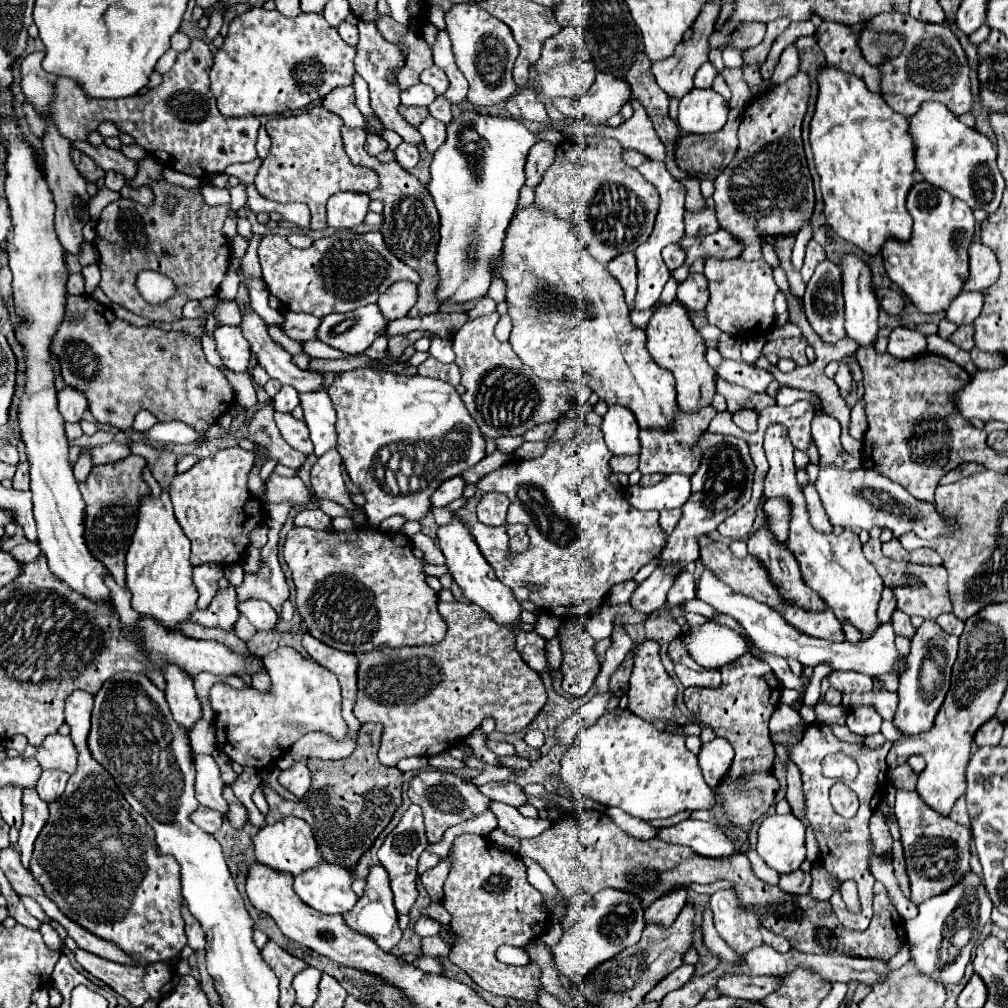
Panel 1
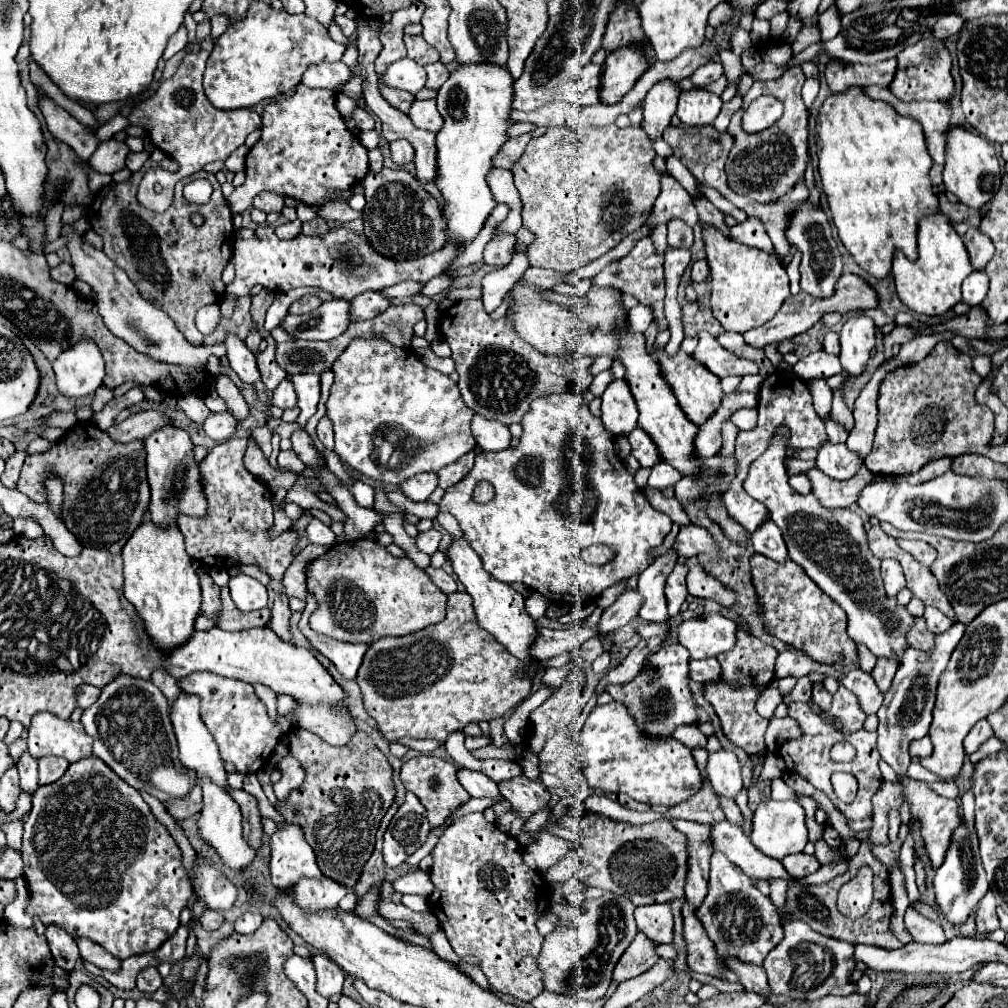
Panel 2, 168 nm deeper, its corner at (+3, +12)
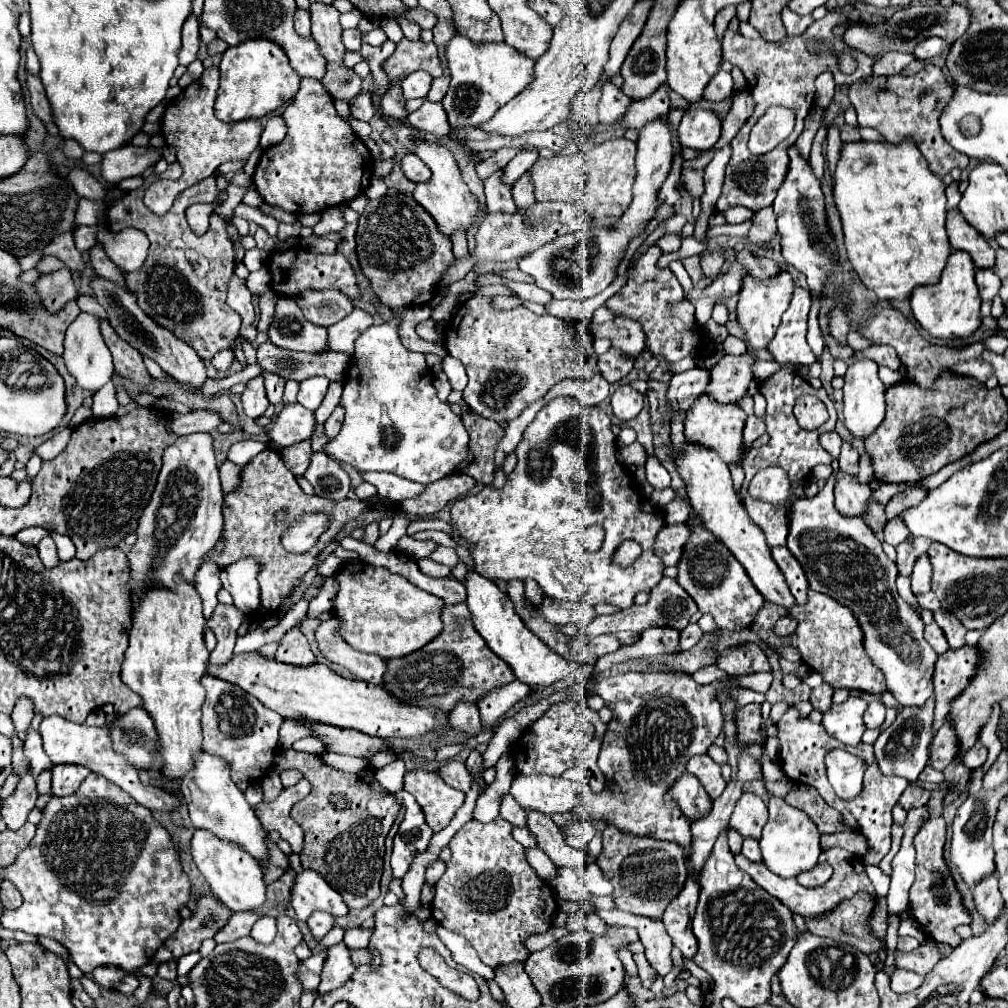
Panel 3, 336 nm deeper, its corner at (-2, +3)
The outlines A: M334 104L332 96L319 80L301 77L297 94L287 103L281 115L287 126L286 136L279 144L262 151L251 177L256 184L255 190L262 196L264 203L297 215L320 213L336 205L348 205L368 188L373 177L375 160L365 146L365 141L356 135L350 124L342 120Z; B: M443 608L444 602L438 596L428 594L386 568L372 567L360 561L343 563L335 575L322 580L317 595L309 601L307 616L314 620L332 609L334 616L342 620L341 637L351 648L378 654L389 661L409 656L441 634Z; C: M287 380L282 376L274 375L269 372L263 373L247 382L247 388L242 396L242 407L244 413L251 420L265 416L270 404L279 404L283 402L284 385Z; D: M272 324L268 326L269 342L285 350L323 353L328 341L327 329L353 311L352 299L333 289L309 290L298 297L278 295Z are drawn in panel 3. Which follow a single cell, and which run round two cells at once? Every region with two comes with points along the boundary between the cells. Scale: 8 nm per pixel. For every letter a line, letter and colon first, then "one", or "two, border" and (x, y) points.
A: one
B: two, border (335, 575), (338, 582), (338, 590), (332, 603), (332, 609)
C: two, border (262, 374), (265, 394), (271, 402)
D: two, border (295, 297), (295, 303), (300, 308), (302, 314), (311, 323), (321, 325), (326, 329)

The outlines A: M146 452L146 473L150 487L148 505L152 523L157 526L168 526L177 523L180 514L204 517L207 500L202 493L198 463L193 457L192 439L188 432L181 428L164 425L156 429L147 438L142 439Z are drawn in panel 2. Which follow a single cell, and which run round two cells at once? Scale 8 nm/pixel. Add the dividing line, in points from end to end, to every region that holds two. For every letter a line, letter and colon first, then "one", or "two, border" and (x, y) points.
A: one

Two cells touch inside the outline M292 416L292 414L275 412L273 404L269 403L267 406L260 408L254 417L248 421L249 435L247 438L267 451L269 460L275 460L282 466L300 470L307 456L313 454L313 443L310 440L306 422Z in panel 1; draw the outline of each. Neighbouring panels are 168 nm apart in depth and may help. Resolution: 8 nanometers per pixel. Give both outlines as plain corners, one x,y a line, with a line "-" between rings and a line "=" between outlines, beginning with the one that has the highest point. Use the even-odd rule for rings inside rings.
272,403
260,408
248,421
248,439
267,451
267,458
275,460
282,466
300,470
307,456
290,447
274,421
275,409
=
275,412
274,421
284,441
300,454
309,456
313,454
313,443
310,440
309,429
305,421
292,416
292,414

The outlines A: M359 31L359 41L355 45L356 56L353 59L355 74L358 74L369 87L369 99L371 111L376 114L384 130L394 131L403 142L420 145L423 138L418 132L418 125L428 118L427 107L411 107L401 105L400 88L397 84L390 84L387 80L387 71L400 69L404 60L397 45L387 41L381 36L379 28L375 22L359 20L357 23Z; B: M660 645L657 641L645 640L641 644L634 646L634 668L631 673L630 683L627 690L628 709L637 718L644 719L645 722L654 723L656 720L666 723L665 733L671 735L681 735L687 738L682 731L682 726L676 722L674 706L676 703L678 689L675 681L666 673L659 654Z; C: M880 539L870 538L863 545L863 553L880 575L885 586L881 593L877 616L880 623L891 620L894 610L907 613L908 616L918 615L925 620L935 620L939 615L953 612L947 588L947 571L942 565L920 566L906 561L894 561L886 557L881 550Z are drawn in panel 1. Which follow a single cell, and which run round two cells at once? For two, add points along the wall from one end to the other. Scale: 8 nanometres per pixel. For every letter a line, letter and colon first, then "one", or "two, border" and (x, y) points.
A: two, border (400, 104), (397, 107), (397, 112), (417, 128)
B: one
C: two, border (885, 586), (887, 585), (891, 588), (896, 599), (897, 609)

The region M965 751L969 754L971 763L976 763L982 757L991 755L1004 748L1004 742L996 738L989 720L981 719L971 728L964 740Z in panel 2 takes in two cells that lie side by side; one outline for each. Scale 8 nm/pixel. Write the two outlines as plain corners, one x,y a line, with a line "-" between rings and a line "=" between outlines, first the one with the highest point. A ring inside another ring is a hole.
981,719
981,721
977,721
977,724
971,728
967,737
964,740
965,751
968,754
973,752
977,752
977,749
990,739
994,735
993,729
990,727
989,720
=
994,734
992,737
990,737
990,739
987,739
987,741
984,741
984,743
982,743
979,749
977,749
977,752
969,754
969,759
971,763
974,764
976,761
979,761
979,759
982,759
982,757
991,755
992,753
995,753
1002,748
1004,748
1004,742
996,738
996,735

